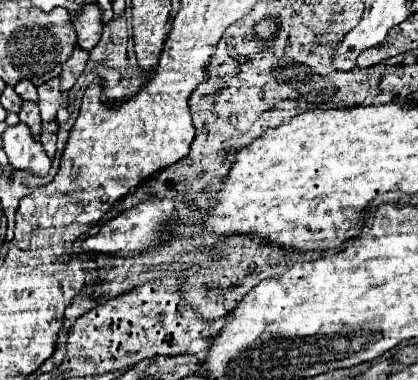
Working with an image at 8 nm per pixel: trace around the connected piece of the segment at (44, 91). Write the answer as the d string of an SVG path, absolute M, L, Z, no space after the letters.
M52 78L44 86L38 86L38 96L42 122L54 122L56 112L60 108L60 78Z

